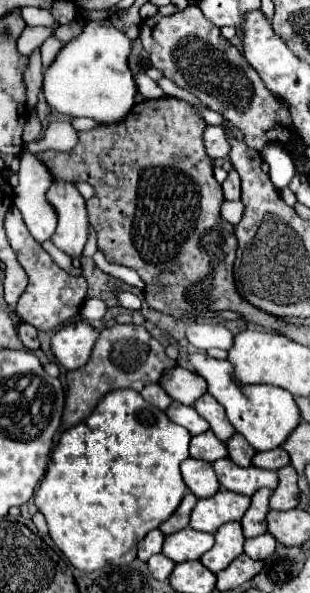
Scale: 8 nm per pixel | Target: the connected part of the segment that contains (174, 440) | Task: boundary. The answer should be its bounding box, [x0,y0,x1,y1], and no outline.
[34,390,190,572]

